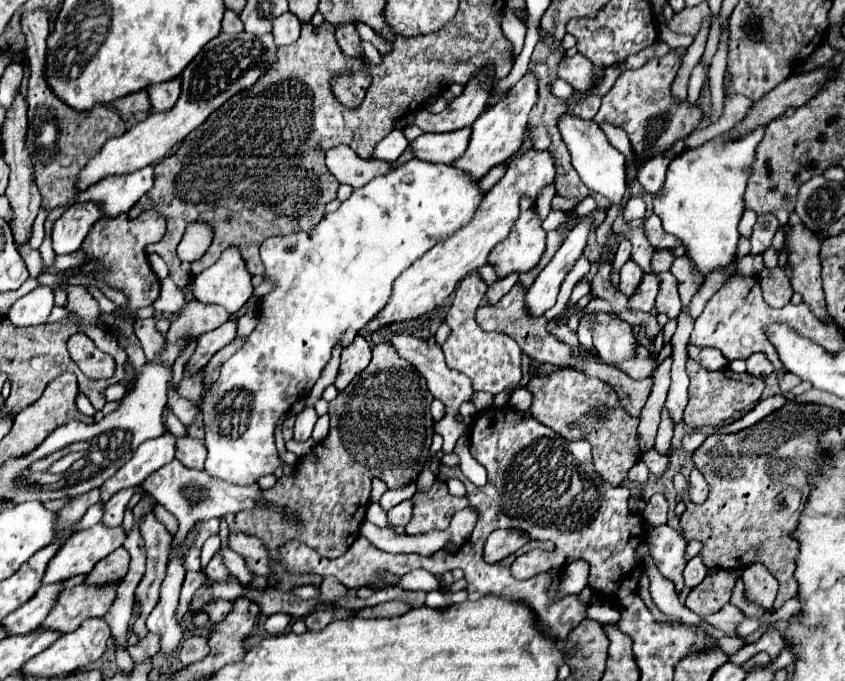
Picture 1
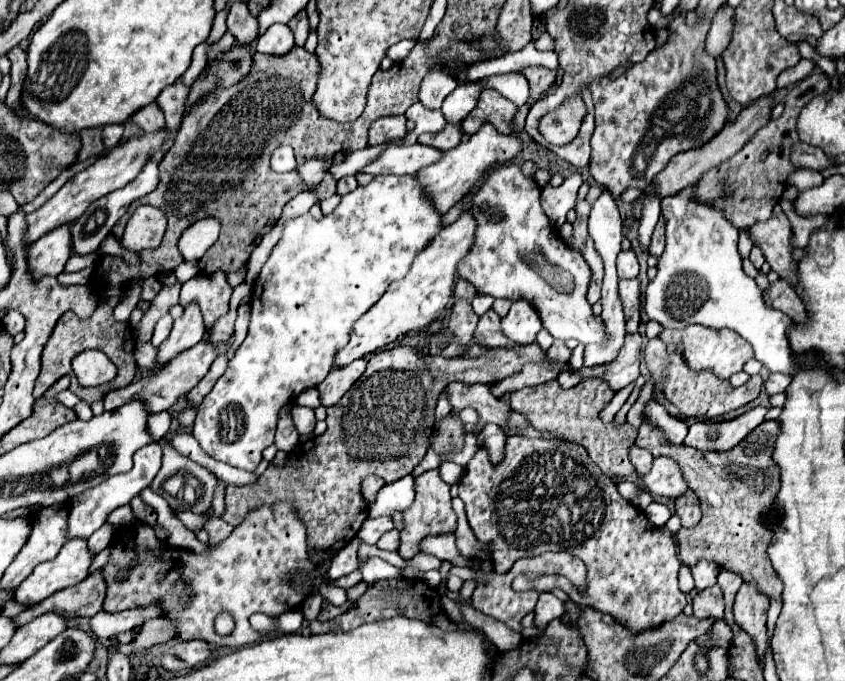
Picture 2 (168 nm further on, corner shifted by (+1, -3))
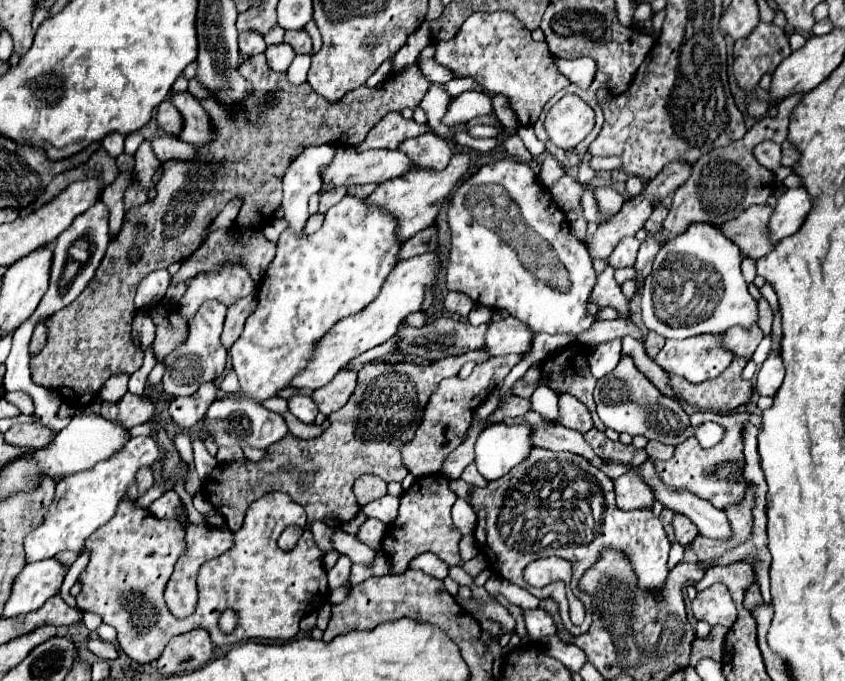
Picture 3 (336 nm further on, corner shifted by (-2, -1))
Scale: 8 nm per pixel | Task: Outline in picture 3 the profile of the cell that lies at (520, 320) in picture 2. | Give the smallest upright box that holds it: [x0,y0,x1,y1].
[484,317,534,357]

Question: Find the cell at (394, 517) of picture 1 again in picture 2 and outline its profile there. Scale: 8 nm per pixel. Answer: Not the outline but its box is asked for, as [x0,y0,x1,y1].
[357,517,393,545]

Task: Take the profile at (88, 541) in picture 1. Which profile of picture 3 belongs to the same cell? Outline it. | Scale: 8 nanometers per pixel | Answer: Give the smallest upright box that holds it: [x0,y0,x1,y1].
[2,559,66,619]

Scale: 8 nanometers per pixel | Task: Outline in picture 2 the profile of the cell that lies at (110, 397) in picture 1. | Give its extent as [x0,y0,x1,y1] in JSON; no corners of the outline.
[105,337,219,413]

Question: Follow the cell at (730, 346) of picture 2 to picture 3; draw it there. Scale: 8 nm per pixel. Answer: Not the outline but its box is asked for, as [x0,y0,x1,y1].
[656,335,734,383]

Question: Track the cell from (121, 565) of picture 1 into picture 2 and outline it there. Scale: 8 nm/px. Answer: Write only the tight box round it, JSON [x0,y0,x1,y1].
[15,569,107,625]

